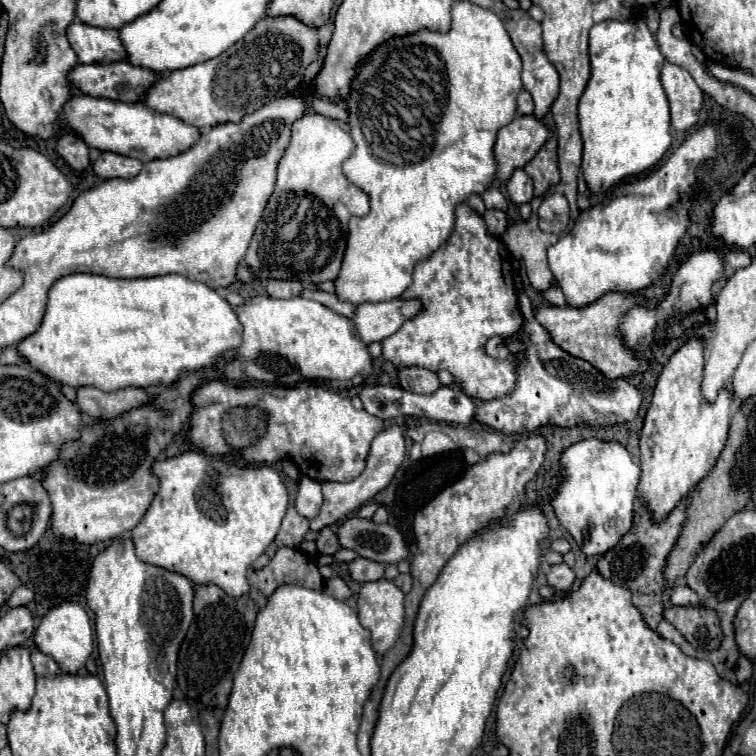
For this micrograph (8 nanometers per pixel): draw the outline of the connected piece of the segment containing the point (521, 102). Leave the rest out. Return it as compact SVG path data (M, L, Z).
M522 91L518 95L518 113L520 115L530 115L534 111L534 101L532 101L532 95L528 91Z

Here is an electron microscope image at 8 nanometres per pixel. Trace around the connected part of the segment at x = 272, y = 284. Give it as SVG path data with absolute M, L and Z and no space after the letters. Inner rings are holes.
M268 281L266 291L270 297L276 299L290 299L304 291L304 285L300 281Z

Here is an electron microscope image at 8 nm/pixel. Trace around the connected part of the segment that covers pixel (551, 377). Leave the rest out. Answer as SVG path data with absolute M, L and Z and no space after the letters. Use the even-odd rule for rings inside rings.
M516 275L516 285L518 285L518 289L520 289L520 311L524 311L524 319L526 319L526 323L524 323L524 333L520 333L522 337L524 337L524 341L528 343L528 347L526 347L526 361L524 361L524 365L520 367L520 375L518 375L518 381L516 381L516 387L514 387L514 391L512 391L512 395L508 395L508 397L502 397L502 399L494 399L494 401L478 401L478 399L474 399L476 403L480 403L480 419L476 419L476 421L480 421L480 423L484 423L484 425L488 425L488 427L494 427L496 431L500 431L500 433L506 433L506 435L510 435L510 433L532 433L532 431L536 431L538 427L542 427L542 425L558 425L558 427L590 427L590 429L598 429L598 427L612 427L612 425L622 425L622 423L628 423L628 421L634 421L634 417L638 415L638 411L640 411L640 403L642 403L642 391L638 389L638 387L634 387L630 381L626 381L626 379L608 379L602 371L598 371L594 365L590 365L588 361L584 361L584 359L578 359L578 357L572 357L570 353L566 353L564 349L560 349L554 341L552 341L552 337L550 337L550 333L536 321L536 317L534 317L534 311L532 311L532 305L530 305L530 299L528 299L528 295L522 291L522 281L520 281L520 277Z

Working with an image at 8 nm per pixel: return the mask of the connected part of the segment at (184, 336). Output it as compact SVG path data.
M74 273L52 285L40 329L22 341L18 351L32 367L64 385L92 385L102 391L116 391L122 387L168 387L176 383L184 371L194 373L222 359L228 361L224 355L236 351L240 343L242 325L238 315L224 297L204 283L184 279L182 275L110 279L104 275Z

